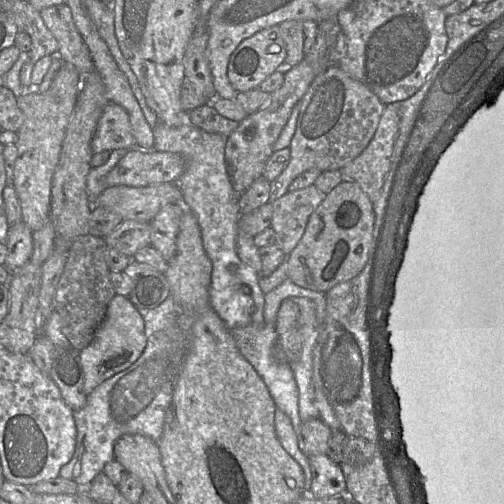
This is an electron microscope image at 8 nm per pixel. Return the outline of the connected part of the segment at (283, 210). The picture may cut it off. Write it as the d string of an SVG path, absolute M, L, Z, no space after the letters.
M315 186L287 192L273 202L271 227L276 233L276 245L288 256L304 235L311 214L326 194Z

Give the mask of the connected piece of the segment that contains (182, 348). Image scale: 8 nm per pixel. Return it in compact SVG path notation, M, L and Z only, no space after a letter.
M170 295L154 309L137 310L145 323L146 346L141 356L125 370L99 384L87 395L85 406L73 413L77 428L75 451L71 460L61 467L59 476L73 480L80 486L89 485L103 472L104 466L115 459L114 446L123 435L140 434L158 443L163 433L166 412L188 354L193 316L184 312Z

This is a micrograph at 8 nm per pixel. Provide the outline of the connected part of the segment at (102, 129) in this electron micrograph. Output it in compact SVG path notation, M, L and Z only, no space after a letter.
M108 103L91 140L92 153L134 148L137 146L127 111L122 106Z

